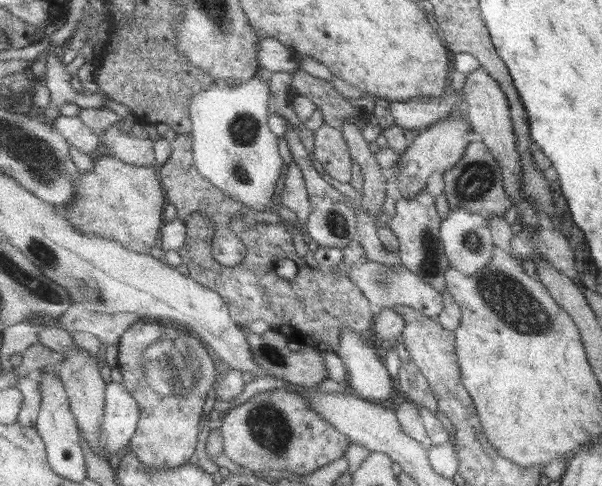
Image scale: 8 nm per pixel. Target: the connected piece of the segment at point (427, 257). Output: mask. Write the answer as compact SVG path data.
M425 189L415 198L402 197L397 202L397 216L393 217L391 226L400 239L399 255L403 259L403 264L443 291L448 287L447 272L451 268L451 260L443 244L443 220L437 211L435 200L435 195L429 189Z

